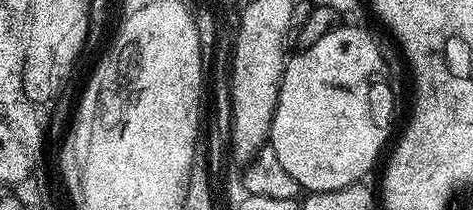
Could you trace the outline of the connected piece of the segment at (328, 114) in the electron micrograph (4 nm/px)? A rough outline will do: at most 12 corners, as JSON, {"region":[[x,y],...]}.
{"region":[[365,29],[286,61],[269,147],[308,193],[360,183],[395,96]]}

